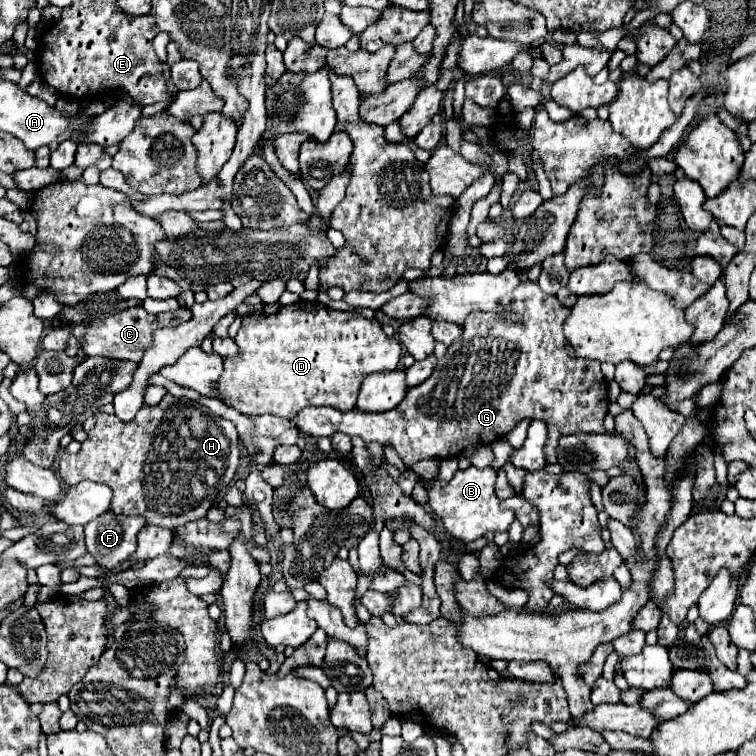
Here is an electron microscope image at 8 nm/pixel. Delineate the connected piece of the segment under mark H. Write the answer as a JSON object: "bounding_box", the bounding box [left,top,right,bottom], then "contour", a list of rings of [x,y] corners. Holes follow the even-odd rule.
{"bounding_box":[59,393,239,527],"contour":[[[167,393],[167,395],[161,399],[161,403],[157,403],[157,405],[143,405],[143,407],[139,409],[137,417],[135,417],[133,421],[129,421],[129,423],[117,419],[117,415],[107,415],[107,413],[103,413],[103,411],[95,413],[95,419],[97,419],[97,423],[95,423],[95,427],[89,431],[87,439],[83,441],[81,451],[75,453],[75,455],[69,455],[69,453],[63,453],[63,455],[61,455],[61,459],[59,459],[59,475],[61,475],[61,479],[63,479],[67,485],[77,485],[79,481],[85,481],[85,479],[107,483],[107,485],[113,489],[113,501],[111,501],[111,511],[113,511],[113,513],[145,515],[149,525],[159,525],[159,527],[181,527],[181,525],[185,525],[185,523],[189,523],[189,521],[197,521],[197,519],[205,517],[207,509],[209,509],[209,507],[215,503],[215,499],[217,499],[219,495],[223,495],[223,491],[227,489],[227,483],[233,481],[235,469],[237,469],[237,465],[239,465],[237,429],[235,429],[235,425],[233,425],[229,419],[213,417],[211,411],[209,411],[205,405],[197,403],[197,401],[191,401],[191,399],[187,399],[187,397],[177,399],[177,397],[173,397],[171,393]],[[197,483],[201,483],[201,497],[191,497],[191,489],[197,487]]]}

